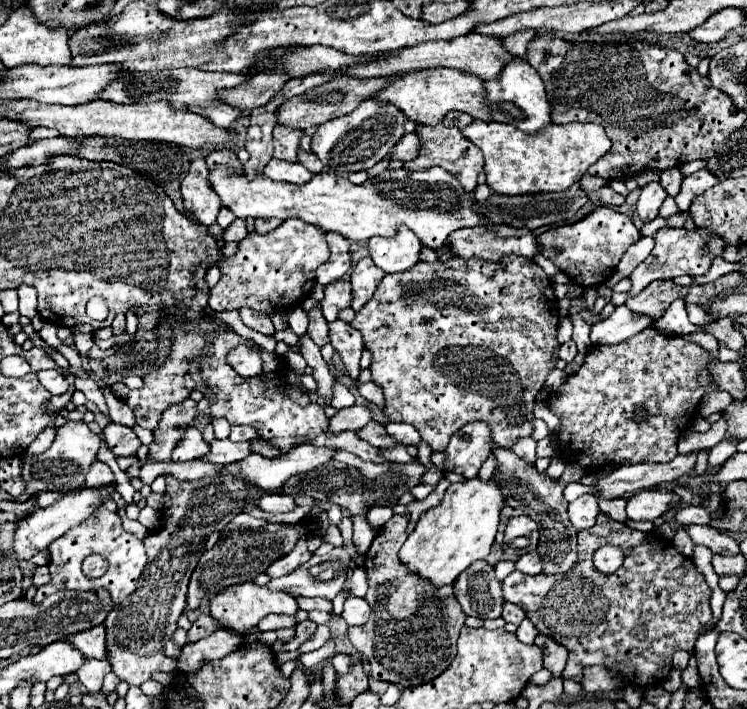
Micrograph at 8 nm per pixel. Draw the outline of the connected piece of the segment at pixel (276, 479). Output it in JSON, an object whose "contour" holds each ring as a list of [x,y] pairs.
{"contour":[[[300,444],[278,458],[264,458],[260,454],[250,454],[242,462],[230,464],[230,470],[234,470],[234,474],[242,474],[246,482],[254,482],[266,492],[270,492],[270,490],[280,490],[282,484],[292,474],[308,472],[328,462],[334,456],[334,452],[336,452],[334,448]]]}

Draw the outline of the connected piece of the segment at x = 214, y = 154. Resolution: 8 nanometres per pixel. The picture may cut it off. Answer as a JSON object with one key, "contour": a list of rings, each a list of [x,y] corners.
{"contour":[[[222,148],[222,150],[212,150],[208,156],[206,156],[206,164],[208,166],[216,166],[216,164],[228,164],[228,166],[234,166],[234,170],[242,170],[242,164],[236,156],[236,152],[228,150],[228,148]]]}

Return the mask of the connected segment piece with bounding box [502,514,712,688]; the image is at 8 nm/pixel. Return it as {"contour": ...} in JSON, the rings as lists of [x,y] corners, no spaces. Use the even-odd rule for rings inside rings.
{"contour":[[[598,514],[592,528],[578,532],[578,560],[574,564],[574,570],[558,576],[528,576],[514,570],[508,578],[502,580],[502,590],[506,602],[518,604],[540,634],[550,636],[558,644],[566,646],[566,650],[570,652],[570,660],[562,676],[572,680],[582,678],[584,666],[600,664],[606,668],[614,668],[616,672],[626,676],[628,682],[634,682],[634,686],[662,686],[672,670],[672,654],[678,650],[692,652],[700,628],[704,628],[712,620],[712,590],[690,558],[680,554],[670,540],[664,540],[664,536],[656,532],[630,532],[630,526],[626,526],[624,522],[614,522],[604,514]],[[606,544],[618,546],[626,554],[624,564],[614,574],[602,574],[592,564],[592,554]]]}

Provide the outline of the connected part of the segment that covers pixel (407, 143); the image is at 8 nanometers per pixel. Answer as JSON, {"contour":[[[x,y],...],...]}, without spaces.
{"contour":[[[406,134],[396,142],[396,146],[392,148],[388,158],[390,160],[402,160],[402,162],[412,160],[414,156],[418,156],[418,146],[420,146],[418,136],[416,134]]]}

